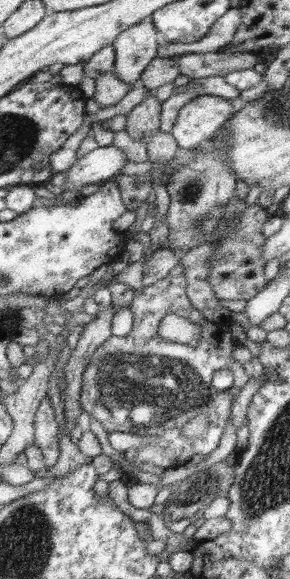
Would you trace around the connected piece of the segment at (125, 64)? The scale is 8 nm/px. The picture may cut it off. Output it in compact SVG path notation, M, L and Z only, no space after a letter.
M144 20L121 33L113 44L116 55L113 73L117 79L135 86L149 64L159 57L160 44L165 41L156 25Z

